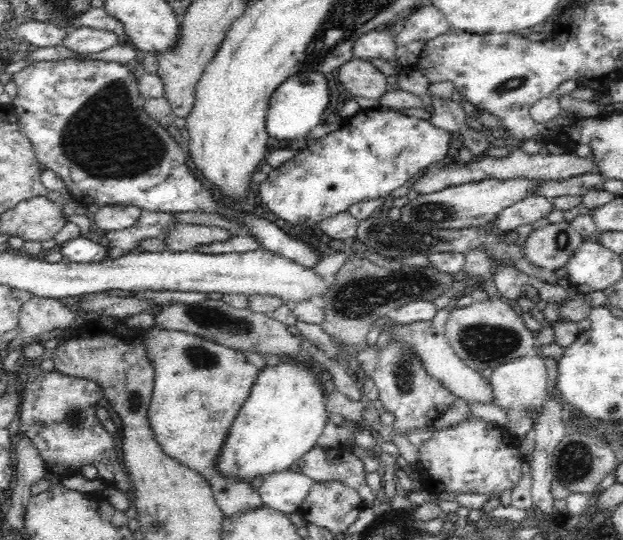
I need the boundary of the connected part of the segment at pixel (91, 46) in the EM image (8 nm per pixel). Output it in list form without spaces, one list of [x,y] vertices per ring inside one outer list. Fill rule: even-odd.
[[[82,27],[68,30],[63,46],[79,54],[103,52],[118,43],[118,36],[112,31]]]

